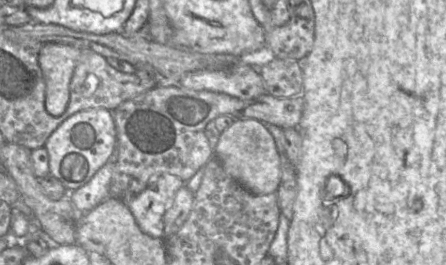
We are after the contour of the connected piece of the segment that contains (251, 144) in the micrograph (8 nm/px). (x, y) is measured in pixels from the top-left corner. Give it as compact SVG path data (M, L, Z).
M235 119L230 127L221 132L214 153L224 171L250 192L257 195L276 193L281 181L280 154L263 122L256 119Z

